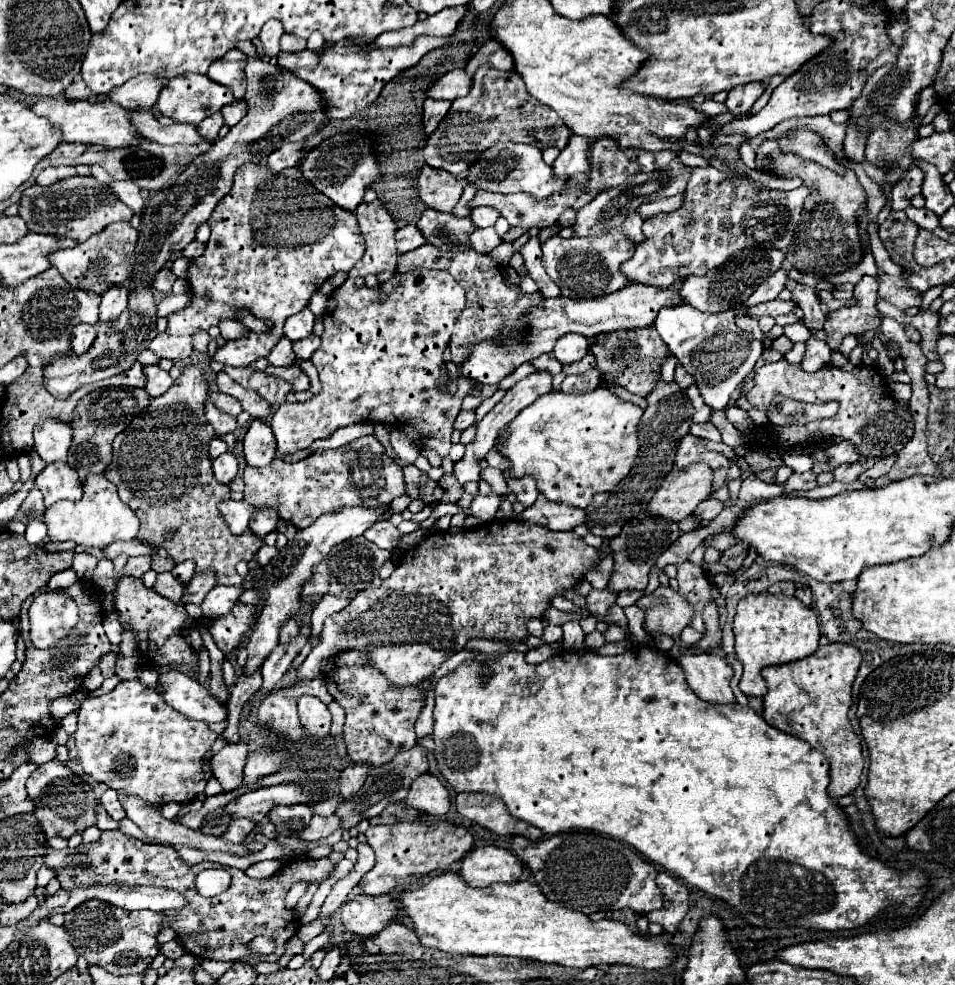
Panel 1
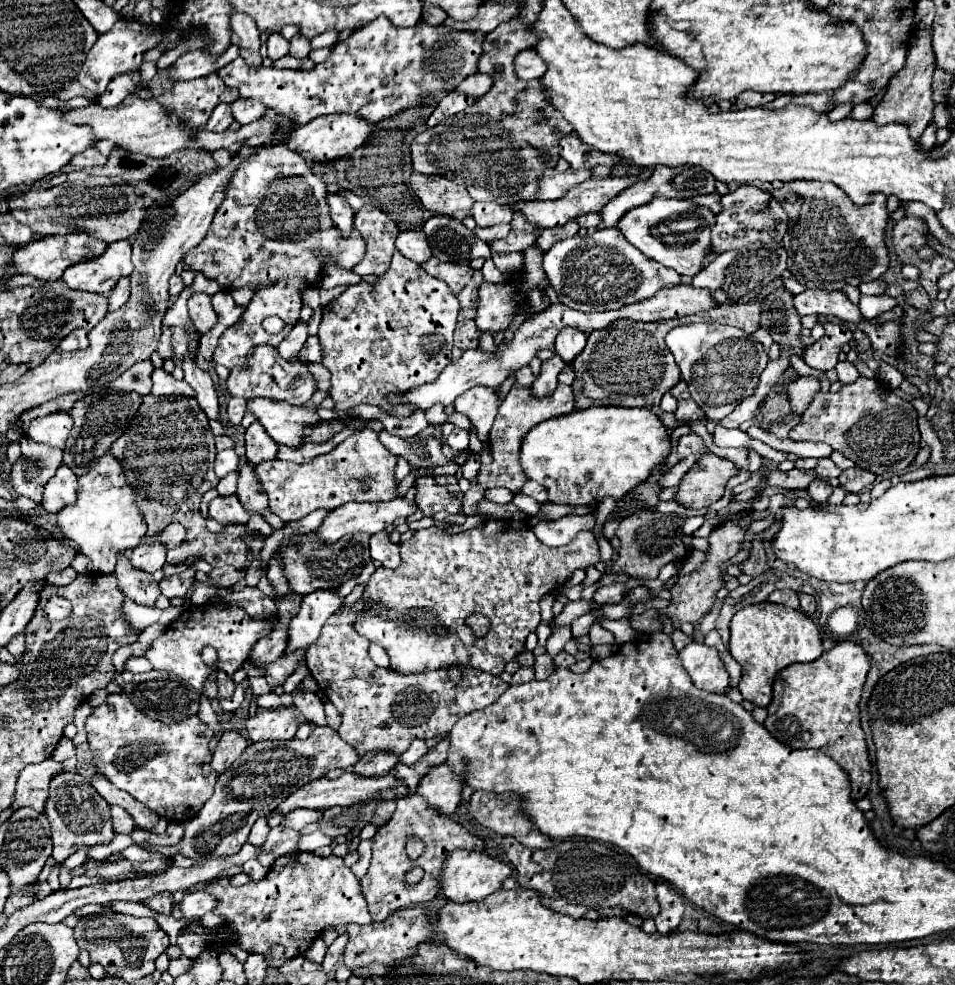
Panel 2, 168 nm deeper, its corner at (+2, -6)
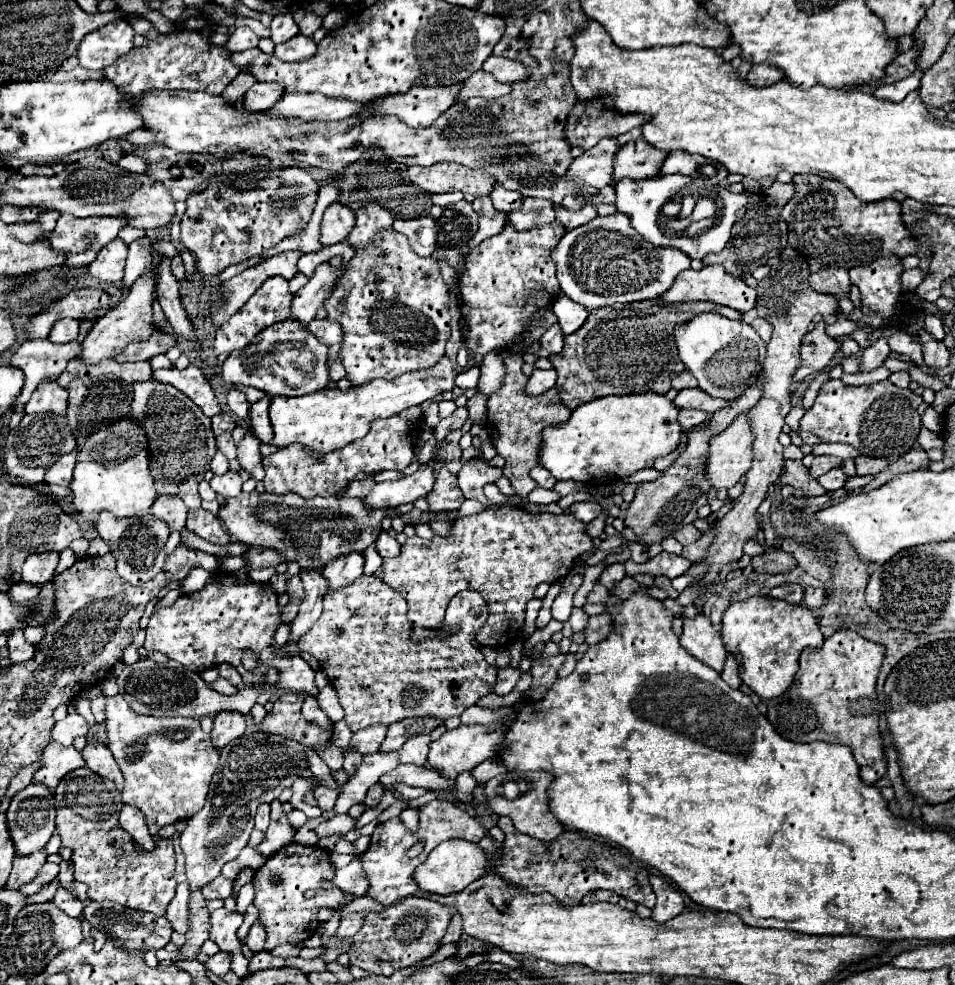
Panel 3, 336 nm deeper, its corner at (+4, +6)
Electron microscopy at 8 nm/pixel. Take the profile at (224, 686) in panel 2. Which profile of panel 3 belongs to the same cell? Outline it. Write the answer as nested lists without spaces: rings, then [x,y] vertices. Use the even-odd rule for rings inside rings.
[[[222,663],[220,667],[218,667],[218,671],[220,671],[220,677],[224,677],[226,681],[230,681],[232,685],[240,685],[242,683],[242,677],[240,677],[240,673],[234,669],[234,667],[230,667],[228,663]]]

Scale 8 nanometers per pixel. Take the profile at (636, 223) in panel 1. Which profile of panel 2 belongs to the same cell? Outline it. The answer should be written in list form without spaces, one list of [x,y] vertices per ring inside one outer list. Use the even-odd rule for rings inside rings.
[[[654,197],[650,203],[630,209],[616,227],[624,233],[624,237],[640,249],[648,259],[654,259],[666,267],[676,269],[682,275],[694,277],[712,257],[712,241],[710,229],[714,225],[716,215],[702,205],[696,205],[690,199],[670,199],[670,197]],[[684,233],[696,233],[696,239],[684,243]]]

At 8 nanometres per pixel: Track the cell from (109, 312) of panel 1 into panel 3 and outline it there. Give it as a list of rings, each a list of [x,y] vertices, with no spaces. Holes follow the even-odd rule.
[[[142,237],[136,239],[128,245],[128,259],[126,259],[126,267],[124,267],[124,279],[122,279],[122,287],[128,289],[142,273],[142,269],[148,265],[148,257],[150,257],[150,239]]]

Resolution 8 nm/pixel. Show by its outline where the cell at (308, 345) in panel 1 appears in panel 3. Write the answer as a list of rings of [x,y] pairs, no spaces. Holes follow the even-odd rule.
[[[314,319],[308,329],[312,329],[314,337],[318,341],[324,341],[324,345],[334,345],[342,341],[342,329],[338,323],[332,323],[328,319]]]

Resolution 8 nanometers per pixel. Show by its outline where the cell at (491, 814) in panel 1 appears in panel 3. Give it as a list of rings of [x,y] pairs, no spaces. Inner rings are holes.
[[[528,771],[528,773],[502,773],[494,779],[490,779],[486,785],[484,785],[484,797],[490,805],[490,809],[496,813],[496,815],[506,815],[512,819],[514,827],[520,831],[520,833],[526,833],[530,837],[536,837],[540,841],[552,841],[556,839],[564,827],[560,821],[556,821],[556,817],[550,813],[548,809],[548,795],[546,795],[546,789],[552,781],[552,775],[550,773],[544,773],[544,771]],[[508,781],[514,781],[520,785],[520,793],[514,797],[514,799],[508,799],[506,793],[504,793],[504,785]]]

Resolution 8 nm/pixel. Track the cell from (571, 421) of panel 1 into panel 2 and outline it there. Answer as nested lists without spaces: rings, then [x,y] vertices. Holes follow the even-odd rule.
[[[590,407],[572,411],[570,415],[542,421],[522,441],[520,463],[528,479],[542,483],[548,489],[550,503],[568,505],[598,505],[606,497],[620,499],[630,489],[646,481],[656,467],[664,463],[670,453],[670,433],[656,413],[650,409],[618,409],[618,407]]]

